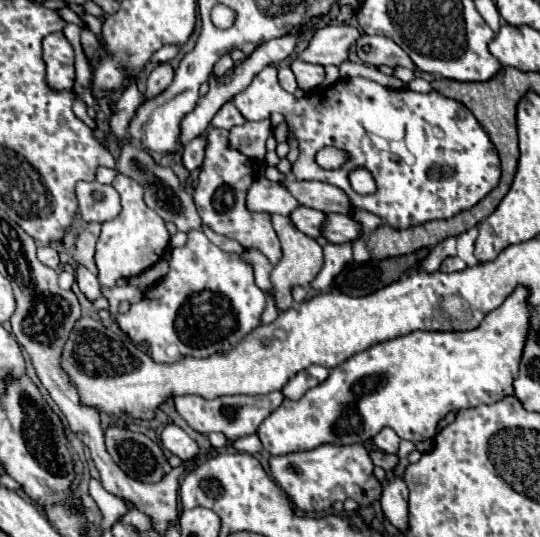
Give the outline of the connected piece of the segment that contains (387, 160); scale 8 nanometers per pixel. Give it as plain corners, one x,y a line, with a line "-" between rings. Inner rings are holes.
268,65
252,79
250,87
240,91
232,101
248,121
268,119
274,111
286,117
288,131
298,139
300,147
300,155
292,165
296,181
336,185
350,197
352,207
372,211
396,229
406,229
432,219
450,219
460,211
472,209
500,181
500,157
484,127
468,107
438,91
416,93
410,89
386,89
370,79
352,77
338,79
324,91
296,99
280,87
276,67
-
362,121
392,125
390,131
394,133
406,131
404,141
416,159
414,165
406,165
400,157
376,149
-
328,145
350,153
350,159
336,171
324,171
314,161
316,151
-
356,169
368,169
372,173
376,181
374,193
358,195
352,191
348,175

